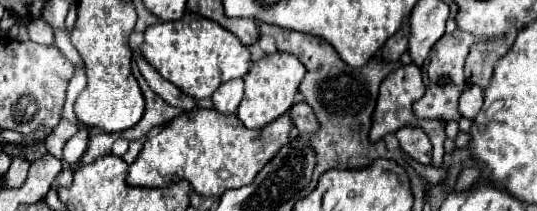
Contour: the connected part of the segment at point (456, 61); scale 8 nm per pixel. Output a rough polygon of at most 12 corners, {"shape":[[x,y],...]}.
{"shape":[[471,33],[443,35],[423,65],[419,119],[459,121]]}

